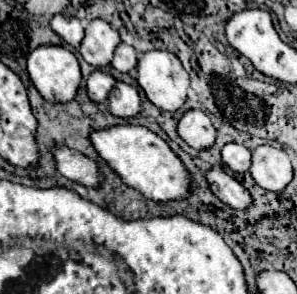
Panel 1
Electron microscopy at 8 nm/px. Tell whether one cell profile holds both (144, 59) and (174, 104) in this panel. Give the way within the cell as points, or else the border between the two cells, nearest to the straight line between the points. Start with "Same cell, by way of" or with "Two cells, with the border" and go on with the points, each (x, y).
Same cell, by way of (160, 82)

